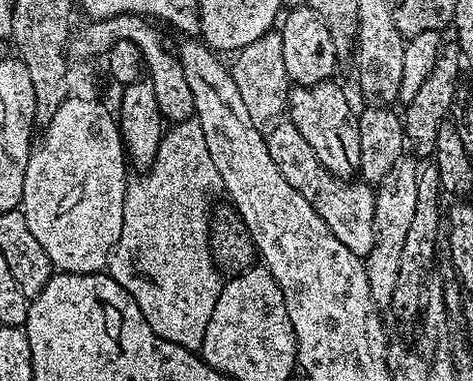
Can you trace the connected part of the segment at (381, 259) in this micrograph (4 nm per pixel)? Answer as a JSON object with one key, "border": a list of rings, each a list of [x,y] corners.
{"border":[[[403,155],[402,159],[396,162],[396,166],[392,166],[392,170],[388,170],[388,174],[376,186],[374,193],[374,248],[364,257],[364,263],[368,274],[368,286],[372,290],[372,298],[382,310],[389,309],[392,294],[396,290],[396,274],[400,271],[400,250],[404,250],[404,241],[416,211],[416,178],[419,167],[419,161],[413,155]]]}

